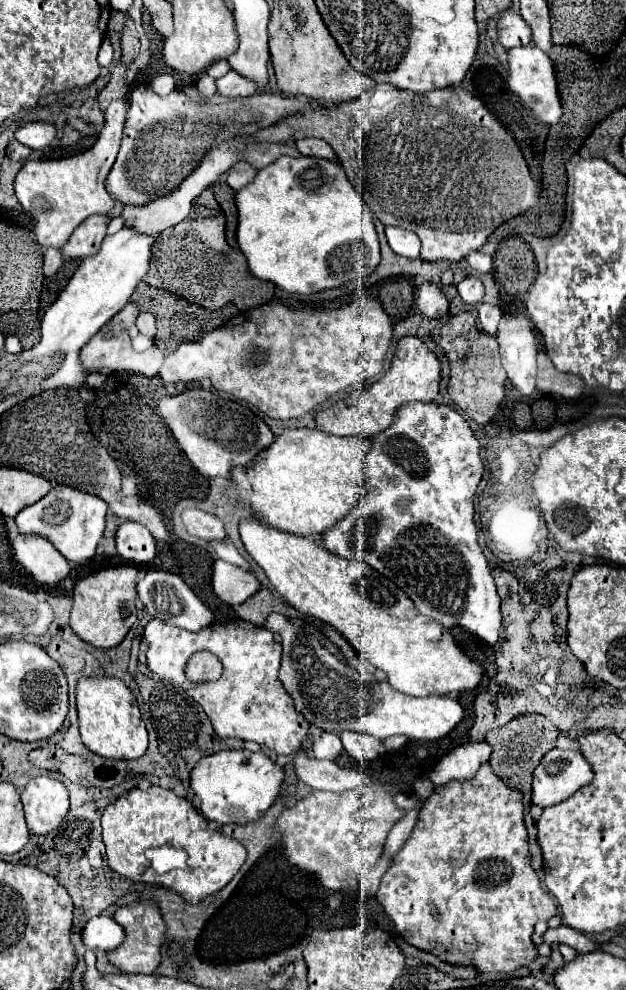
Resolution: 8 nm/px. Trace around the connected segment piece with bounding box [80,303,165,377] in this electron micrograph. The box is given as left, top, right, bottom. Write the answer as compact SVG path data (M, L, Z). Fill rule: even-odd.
M128 303L128 307L124 307L124 311L120 311L120 315L112 317L90 341L86 347L82 347L80 351L80 361L84 371L90 373L98 373L100 369L110 369L110 371L126 371L126 373L136 373L136 375L146 375L154 377L157 375L162 366L165 355L162 350L156 346L152 346L146 351L135 353L132 349L132 341L128 337L128 329L134 325L138 317L138 305L136 303Z

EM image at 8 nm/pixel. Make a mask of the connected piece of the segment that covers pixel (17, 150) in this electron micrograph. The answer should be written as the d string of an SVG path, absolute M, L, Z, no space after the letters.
M10 141L8 147L6 147L6 155L12 159L12 161L24 161L28 155L30 155L30 147L18 143L18 141Z

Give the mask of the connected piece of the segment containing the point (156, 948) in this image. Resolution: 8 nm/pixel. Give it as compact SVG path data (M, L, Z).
M134 901L116 911L114 919L128 931L126 943L108 953L108 959L124 973L154 973L160 965L160 945L166 935L166 921L154 901Z

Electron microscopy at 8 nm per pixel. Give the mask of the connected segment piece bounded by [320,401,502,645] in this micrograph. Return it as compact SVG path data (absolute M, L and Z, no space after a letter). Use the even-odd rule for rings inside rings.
M432 401L404 403L396 409L392 425L370 439L372 449L362 461L364 497L336 527L320 535L320 545L340 559L364 559L372 569L392 579L414 601L422 615L436 619L448 629L462 627L488 645L494 645L502 627L500 597L486 557L476 541L472 497L482 481L484 463L480 459L480 443L468 421L448 405Z

